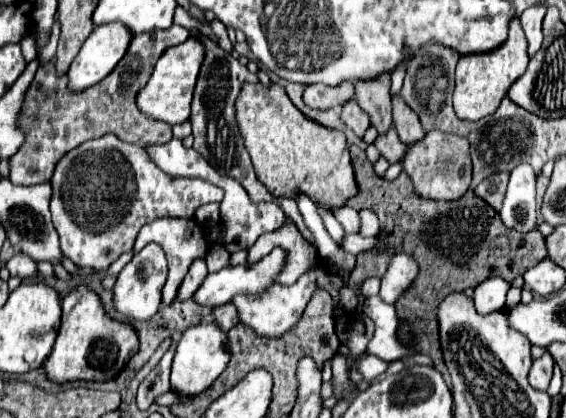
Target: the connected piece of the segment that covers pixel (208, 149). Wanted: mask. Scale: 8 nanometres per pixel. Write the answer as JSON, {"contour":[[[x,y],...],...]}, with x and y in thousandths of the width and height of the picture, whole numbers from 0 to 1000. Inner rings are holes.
{"contour":[[[350,86],[350,91],[357,96],[357,105],[364,115],[364,139],[360,139],[357,163],[353,163],[353,182],[350,182],[350,201],[346,201],[346,220],[343,220],[343,239],[339,239],[339,278],[336,278],[339,325],[343,325],[343,349],[339,354],[346,364],[353,364],[364,378],[364,388],[375,402],[382,402],[389,416],[399,416],[399,421],[420,431],[449,483],[481,483],[481,478],[491,483],[502,510],[525,538],[537,569],[560,589],[521,478],[514,474],[481,474],[481,464],[473,464],[473,455],[466,455],[466,440],[456,435],[456,426],[449,416],[449,402],[445,402],[445,388],[442,388],[442,373],[438,373],[438,359],[431,349],[428,321],[420,311],[417,258],[413,258],[417,234],[420,234],[428,206],[435,196],[452,201],[456,182],[445,177],[435,158],[428,158],[410,129],[396,124],[389,110],[371,100],[364,86]],[[382,134],[389,134],[389,139],[382,139]]]}

